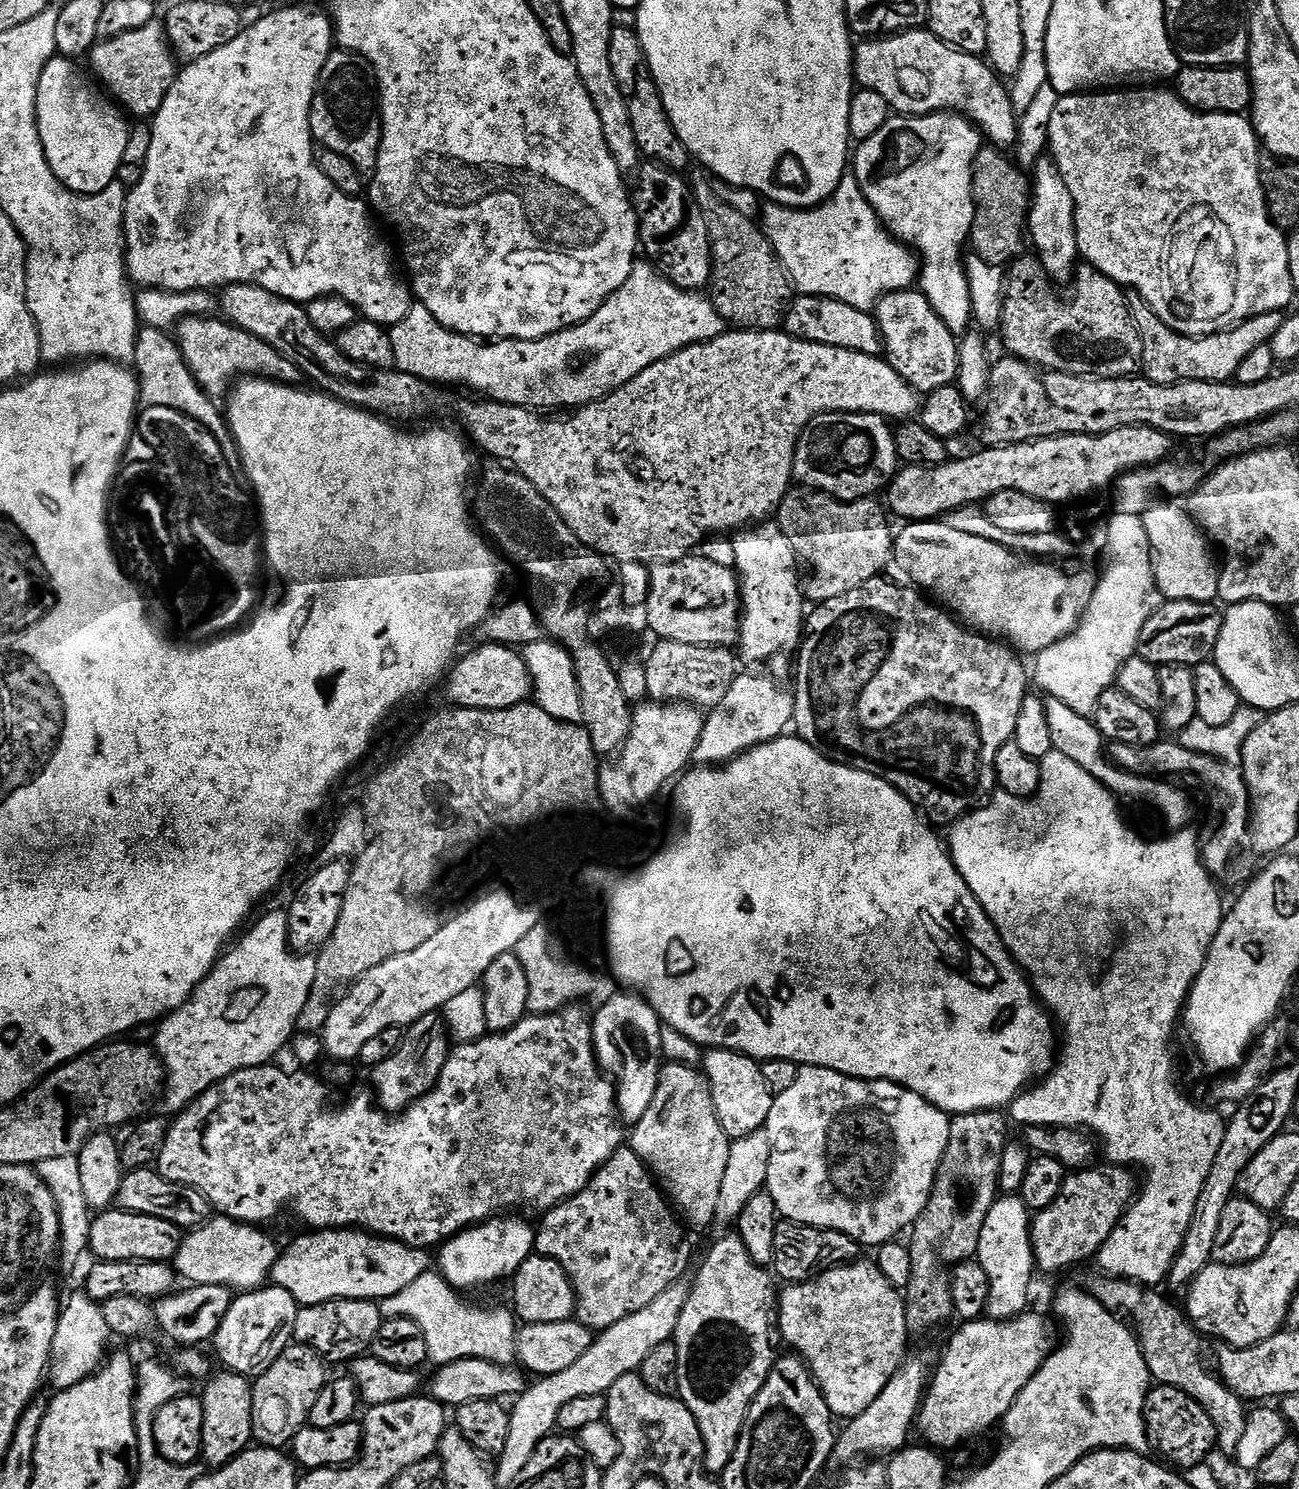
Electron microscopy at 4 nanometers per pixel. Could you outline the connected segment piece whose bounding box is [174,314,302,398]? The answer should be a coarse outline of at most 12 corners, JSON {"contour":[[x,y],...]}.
{"contour":[[188,316],[174,329],[209,396],[237,378],[301,383],[298,366],[227,319]]}

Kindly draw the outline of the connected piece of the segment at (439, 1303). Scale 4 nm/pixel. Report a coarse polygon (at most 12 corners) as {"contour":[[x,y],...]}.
{"contour":[[431,1270],[379,1301],[418,1322],[433,1365],[512,1366],[518,1321]]}

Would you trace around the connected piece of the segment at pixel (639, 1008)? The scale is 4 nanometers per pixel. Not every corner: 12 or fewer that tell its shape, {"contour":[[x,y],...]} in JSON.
{"contour":[[640,994],[592,1016],[592,1050],[618,1116],[650,1110],[662,1067],[660,1015]]}

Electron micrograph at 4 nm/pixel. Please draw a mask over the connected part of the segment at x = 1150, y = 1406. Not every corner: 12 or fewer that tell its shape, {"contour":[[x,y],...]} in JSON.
{"contour":[[1156,1384],[1144,1399],[1149,1445],[1177,1469],[1216,1448],[1209,1414]]}

